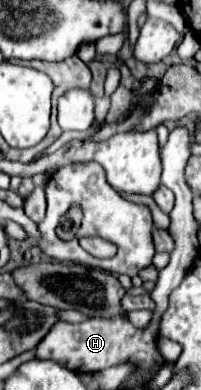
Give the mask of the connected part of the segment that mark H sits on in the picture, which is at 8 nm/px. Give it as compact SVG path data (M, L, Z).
M115 318L115 320L85 320L81 324L67 324L67 322L55 322L53 328L47 332L43 342L37 346L37 358L41 360L55 360L59 364L67 364L69 370L83 374L83 372L99 372L103 368L109 368L119 362L131 362L135 368L151 368L163 358L157 352L157 326L145 326L143 330L137 330L129 320Z

